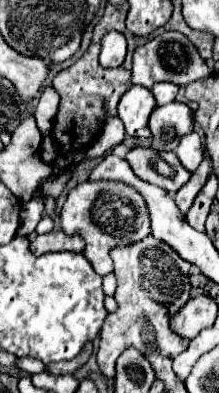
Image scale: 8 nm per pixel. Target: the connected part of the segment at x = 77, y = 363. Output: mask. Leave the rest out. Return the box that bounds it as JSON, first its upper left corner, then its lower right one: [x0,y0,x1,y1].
[46,342,93,376]

